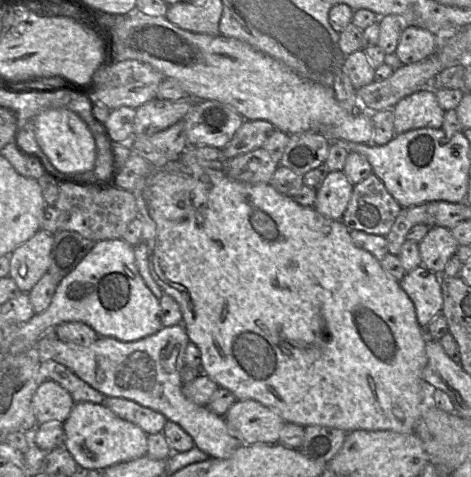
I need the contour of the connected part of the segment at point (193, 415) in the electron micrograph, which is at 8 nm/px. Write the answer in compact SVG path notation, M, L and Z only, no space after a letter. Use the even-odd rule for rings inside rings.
M179 324L164 327L137 341L99 337L89 346L65 343L55 335L43 335L33 349L38 358L60 363L104 396L125 398L161 413L181 426L209 458L229 458L241 443L228 430L224 417L207 406L195 404L182 391L181 370L185 366L184 353L188 343L186 330Z

